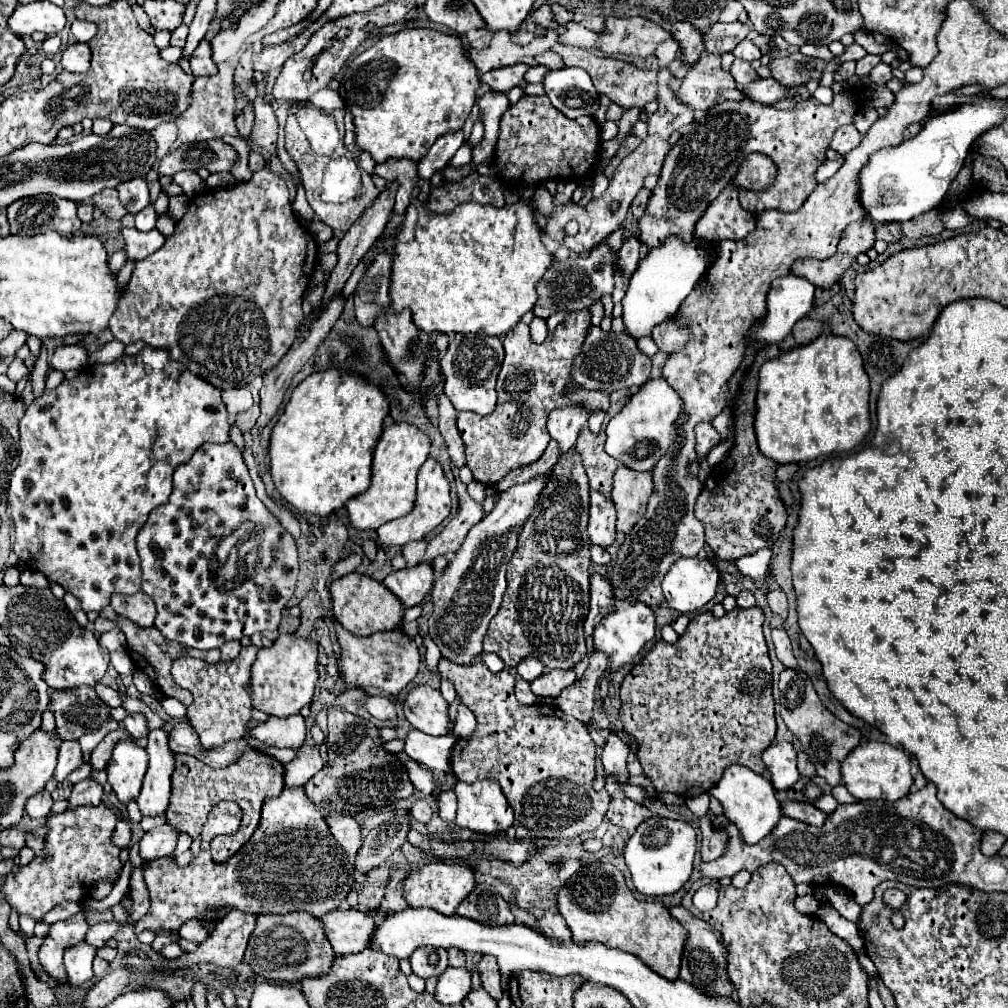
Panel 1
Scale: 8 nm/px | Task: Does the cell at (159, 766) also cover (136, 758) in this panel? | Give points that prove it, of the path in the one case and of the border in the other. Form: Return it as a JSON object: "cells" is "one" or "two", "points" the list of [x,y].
{"cells":"two","points":[[136,799],[138,797],[138,794],[140,794],[140,790],[143,786],[143,781],[149,766],[148,753],[146,752],[145,747]]}

